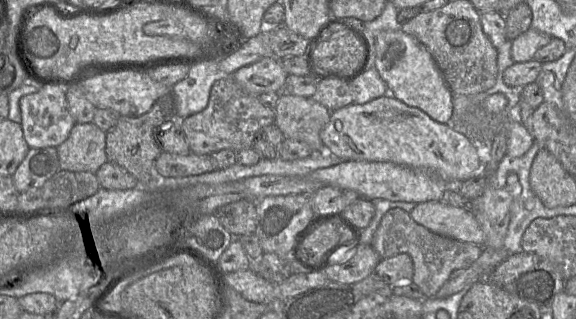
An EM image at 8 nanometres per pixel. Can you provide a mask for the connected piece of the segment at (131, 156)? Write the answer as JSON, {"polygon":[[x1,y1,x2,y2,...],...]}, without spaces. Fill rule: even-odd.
{"polygon":[[171,92,159,98,152,108,139,117,121,116,117,124,106,132,106,155,108,161,115,163,129,173,139,182,139,185,148,184,158,172,155,161,162,150,157,142,157,130,165,123,177,119,175,99]]}

